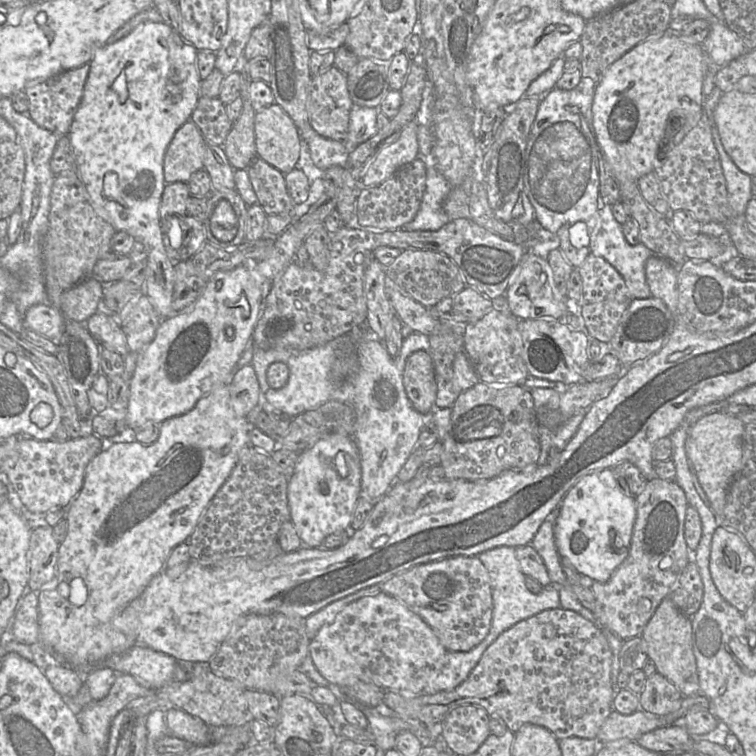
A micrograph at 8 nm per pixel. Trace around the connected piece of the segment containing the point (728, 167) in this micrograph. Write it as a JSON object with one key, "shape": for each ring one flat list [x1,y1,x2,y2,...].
{"shape":[[712,125,712,136,726,180,729,205,737,214,744,215,748,202,753,198,751,191,752,177,742,172,726,153,716,125]]}

